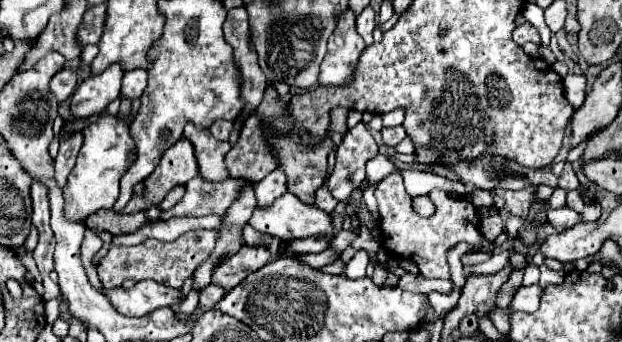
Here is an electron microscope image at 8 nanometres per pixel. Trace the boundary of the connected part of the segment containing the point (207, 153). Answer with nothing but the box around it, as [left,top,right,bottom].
[183,123,231,181]

